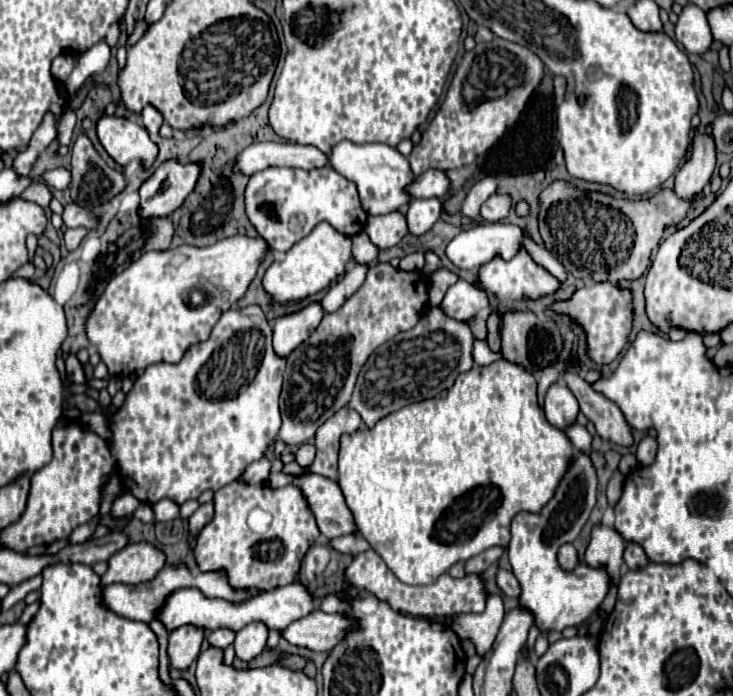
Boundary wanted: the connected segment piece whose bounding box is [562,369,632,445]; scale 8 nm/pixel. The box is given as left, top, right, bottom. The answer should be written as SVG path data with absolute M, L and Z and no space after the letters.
M572 369L562 371L562 381L568 385L568 389L572 389L574 397L580 403L580 411L594 423L596 433L604 441L614 441L618 445L630 445L632 443L630 425L626 423L618 405L614 405L614 401L602 397L602 393L596 393L590 387L590 383L586 383Z

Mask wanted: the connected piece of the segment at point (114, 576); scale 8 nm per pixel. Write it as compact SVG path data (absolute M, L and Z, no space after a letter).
M126 545L126 549L114 553L108 559L108 573L102 575L102 585L126 583L138 585L152 581L160 569L166 565L166 555L156 547L156 551L146 551L146 547Z

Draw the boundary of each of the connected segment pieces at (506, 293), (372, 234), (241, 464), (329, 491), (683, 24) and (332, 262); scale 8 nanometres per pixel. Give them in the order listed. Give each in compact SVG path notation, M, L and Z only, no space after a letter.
M522 247L522 253L518 253L518 257L510 259L510 261L494 259L494 261L482 265L482 267L478 269L478 275L480 275L480 281L476 283L476 287L482 289L482 291L486 291L486 293L492 297L492 301L496 303L500 315L506 313L506 311L516 309L514 303L516 303L518 299L522 299L522 297L532 297L532 299L536 299L536 297L540 297L540 295L554 293L554 291L560 287L560 281L558 281L554 275L550 275L546 269L542 269L540 265L536 265L536 263L532 261L532 257L526 253L524 247Z
M392 211L386 215L370 215L364 229L378 249L390 249L408 233L408 223L400 211Z
M252 305L246 309L228 309L226 313L222 313L222 317L218 319L218 323L214 325L210 337L206 341L200 341L196 345L192 345L180 363L168 365L168 363L158 363L158 365L150 365L134 383L132 391L126 395L126 403L124 407L110 419L110 427L112 427L112 459L120 465L122 471L122 479L126 483L134 483L136 489L130 489L130 493L140 499L142 503L156 503L162 497L174 499L178 505L182 505L188 499L198 499L202 495L202 491L212 489L218 491L222 487L226 487L230 481L236 481L240 477L240 473L244 471L246 465L258 461L264 457L268 443L278 435L280 431L280 407L278 407L278 399L280 399L280 391L282 391L282 375L286 369L286 359L276 355L272 349L272 329L266 321L266 315L260 307Z
M272 473L268 477L268 485L272 489L284 487L288 483L298 485L302 489L304 497L312 507L312 513L318 515L318 527L326 539L334 539L340 535L354 535L358 531L352 511L348 509L342 489L336 481L318 475L292 477L284 473Z
M688 3L682 7L676 23L676 41L682 43L686 51L696 55L708 51L712 43L712 33L706 21L706 13L698 5Z
M322 221L320 225L314 227L314 231L308 237L298 241L284 255L276 257L276 261L266 271L262 285L280 303L298 301L326 289L332 281L344 275L346 263L350 259L352 259L352 239L338 233L330 223Z

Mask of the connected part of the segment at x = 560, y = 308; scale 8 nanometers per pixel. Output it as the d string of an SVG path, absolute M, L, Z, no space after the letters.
M602 281L602 283L592 283L590 287L576 289L570 299L554 301L550 309L558 315L568 315L574 325L580 325L586 333L586 345L588 345L586 355L598 365L608 365L620 355L632 333L634 293L630 289L620 287L618 283Z

